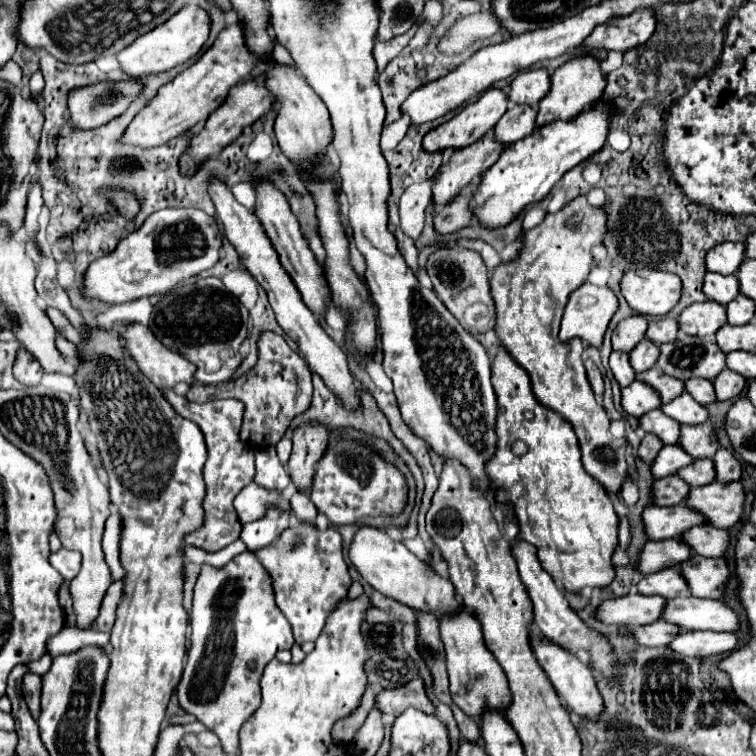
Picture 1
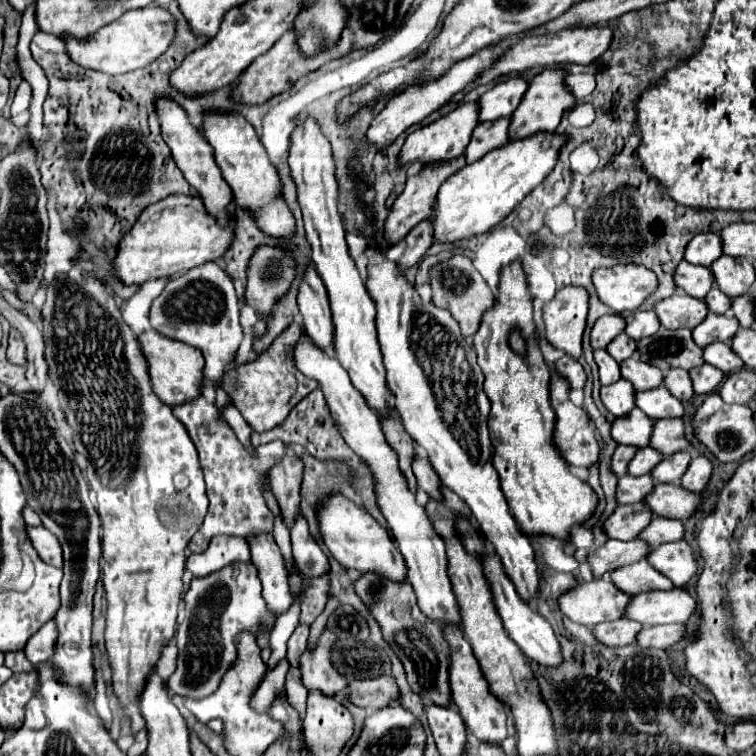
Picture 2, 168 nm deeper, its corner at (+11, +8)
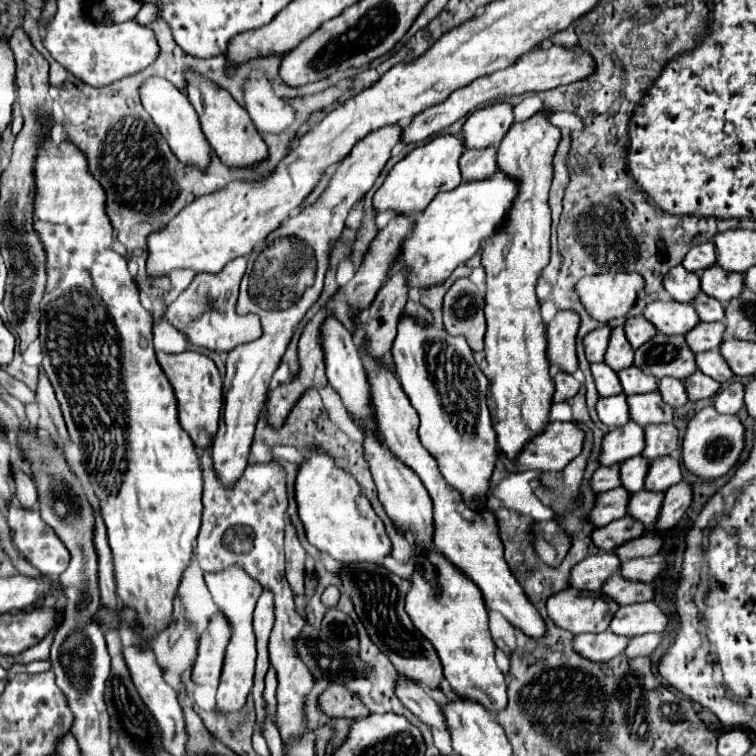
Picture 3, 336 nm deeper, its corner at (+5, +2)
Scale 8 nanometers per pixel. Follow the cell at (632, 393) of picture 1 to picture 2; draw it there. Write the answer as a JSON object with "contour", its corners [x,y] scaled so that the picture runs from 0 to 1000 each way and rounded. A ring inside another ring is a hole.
{"contour":[[[821,500],[819,505],[795,513],[795,529],[811,550],[827,550],[840,540],[840,513],[832,503]]]}

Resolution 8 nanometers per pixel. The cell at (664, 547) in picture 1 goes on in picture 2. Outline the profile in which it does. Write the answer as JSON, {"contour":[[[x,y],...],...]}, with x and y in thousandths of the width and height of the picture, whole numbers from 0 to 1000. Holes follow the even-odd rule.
{"contour":[[[840,712],[832,717],[803,714],[800,722],[795,722],[779,733],[779,749],[787,762],[795,762],[795,759],[811,757],[821,749],[832,749],[845,741],[853,741],[858,735],[858,730],[861,730],[861,722],[848,712]]]}

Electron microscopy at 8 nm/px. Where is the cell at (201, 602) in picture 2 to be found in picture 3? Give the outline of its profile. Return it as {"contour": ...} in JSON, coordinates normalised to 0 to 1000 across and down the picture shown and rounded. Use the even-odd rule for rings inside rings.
{"contour":[[[290,810],[276,820],[274,833],[263,847],[263,868],[255,881],[255,902],[290,907],[290,894],[295,884],[295,868],[300,857],[300,847],[306,844],[306,828],[300,817]]]}

